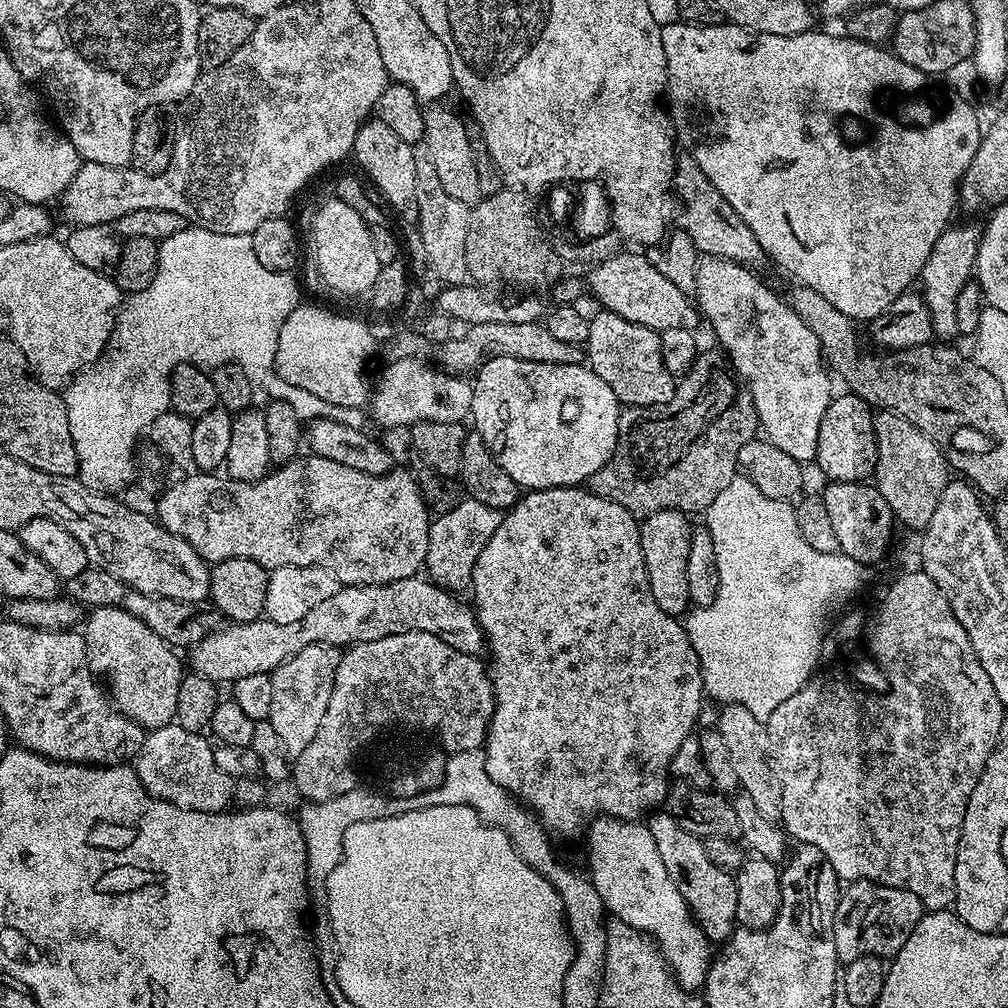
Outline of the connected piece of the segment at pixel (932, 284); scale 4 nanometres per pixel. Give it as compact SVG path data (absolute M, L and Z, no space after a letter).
M979 223L955 224L945 228L938 242L934 242L934 250L930 250L930 258L926 258L926 266L922 266L918 277L918 284L932 319L932 331L944 342L951 341L951 336L957 335L958 322L954 319L956 299L958 294L962 294L962 286L973 279L982 235Z

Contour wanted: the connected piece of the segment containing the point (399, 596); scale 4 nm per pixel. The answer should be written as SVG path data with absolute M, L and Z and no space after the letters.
M420 574L389 584L342 586L338 594L331 596L327 602L314 606L314 610L309 610L304 617L298 618L298 622L279 624L261 618L249 624L229 623L217 628L192 645L191 671L214 682L235 682L238 678L246 678L246 674L270 674L279 664L298 654L298 650L306 650L306 646L351 646L407 632L434 634L442 638L442 642L450 642L454 650L462 650L462 654L479 657L480 651L483 653L486 648L484 631L476 621L475 611L467 603L464 605L452 596L455 595L449 589L441 588L439 584Z

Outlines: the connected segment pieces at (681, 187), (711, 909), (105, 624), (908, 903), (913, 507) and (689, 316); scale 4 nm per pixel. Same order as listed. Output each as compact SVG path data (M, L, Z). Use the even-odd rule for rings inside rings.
M677 155L671 187L682 201L683 231L688 233L697 252L704 256L732 260L753 270L759 269L760 263L765 263L766 257L762 246L758 238L754 238L750 226L746 226L746 222L742 222L742 218L732 209L730 202L726 202L726 198L718 194L718 190L709 182L706 174L702 174L702 166L698 166L698 162L694 162L692 156Z
M656 810L646 820L650 834L654 838L654 846L662 858L662 866L666 866L666 874L670 874L670 882L678 888L678 894L686 900L686 906L692 911L693 918L713 945L723 945L736 931L736 915L738 914L738 890L736 877L726 870L718 870L710 858L706 858L704 841L699 836L690 834L678 826L678 822L666 810Z
M94 608L87 613L87 616L83 621L85 624L84 628L82 627L82 635L86 642L88 665L97 677L105 676L108 679L107 687L118 711L123 716L129 716L135 724L139 724L145 730L161 728L173 723L176 718L182 669L180 669L180 660L176 657L179 655L172 645L158 638L158 634L154 634L154 630L146 626L146 622L134 618L134 614L130 614L125 608Z
M854 880L845 888L848 889L839 893L834 905L834 946L837 961L846 966L867 956L896 956L898 950L906 946L906 938L914 934L914 926L918 926L925 914L924 903L918 898L918 894L910 894L910 890L886 886L873 880Z
M877 411L876 422L876 471L874 483L877 490L886 498L893 517L900 520L908 528L922 530L930 522L934 514L934 506L938 506L938 498L942 498L942 490L950 479L947 460L940 453L939 446L918 426L906 422L893 412Z
M621 250L615 256L600 261L591 269L586 288L596 295L601 309L618 314L638 326L661 333L675 328L695 329L702 316L689 293L678 290L670 278L666 278L648 261L647 255Z

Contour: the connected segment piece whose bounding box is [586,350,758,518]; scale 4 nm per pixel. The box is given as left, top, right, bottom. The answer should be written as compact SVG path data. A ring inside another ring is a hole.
M701 351L699 355L697 355L692 369L689 370L686 375L679 377L676 393L672 395L670 402L657 404L654 408L621 407L620 417L618 418L616 453L609 458L606 466L602 466L602 470L598 470L588 479L586 482L588 491L598 494L610 502L618 502L618 506L625 508L631 516L643 518L654 514L658 510L675 510L676 512L685 514L693 514L692 512L703 513L710 506L710 502L714 502L714 498L718 498L718 494L722 494L722 490L726 490L726 486L730 486L730 482L738 475L736 471L738 450L742 450L742 446L746 446L746 442L750 442L757 435L758 421L750 390L744 385L744 381L737 376L736 370L732 366L732 361L724 355L723 351L715 351L716 352Z

